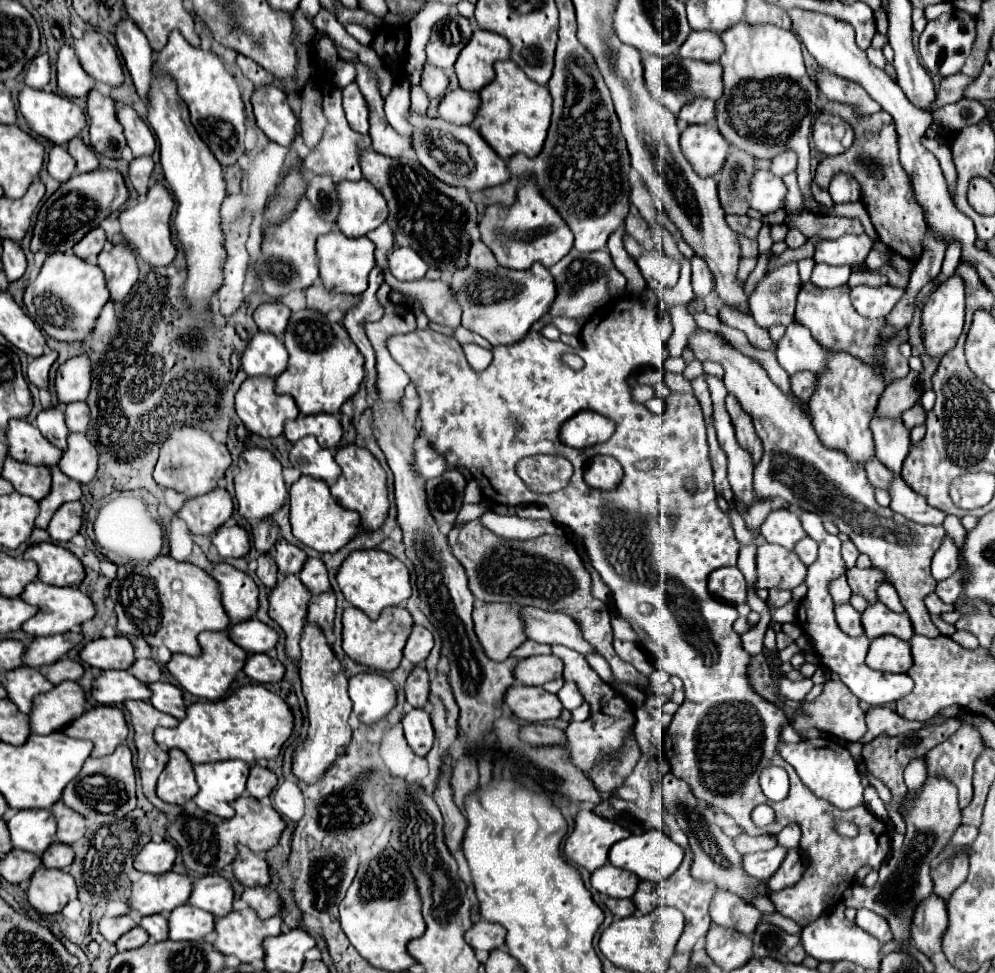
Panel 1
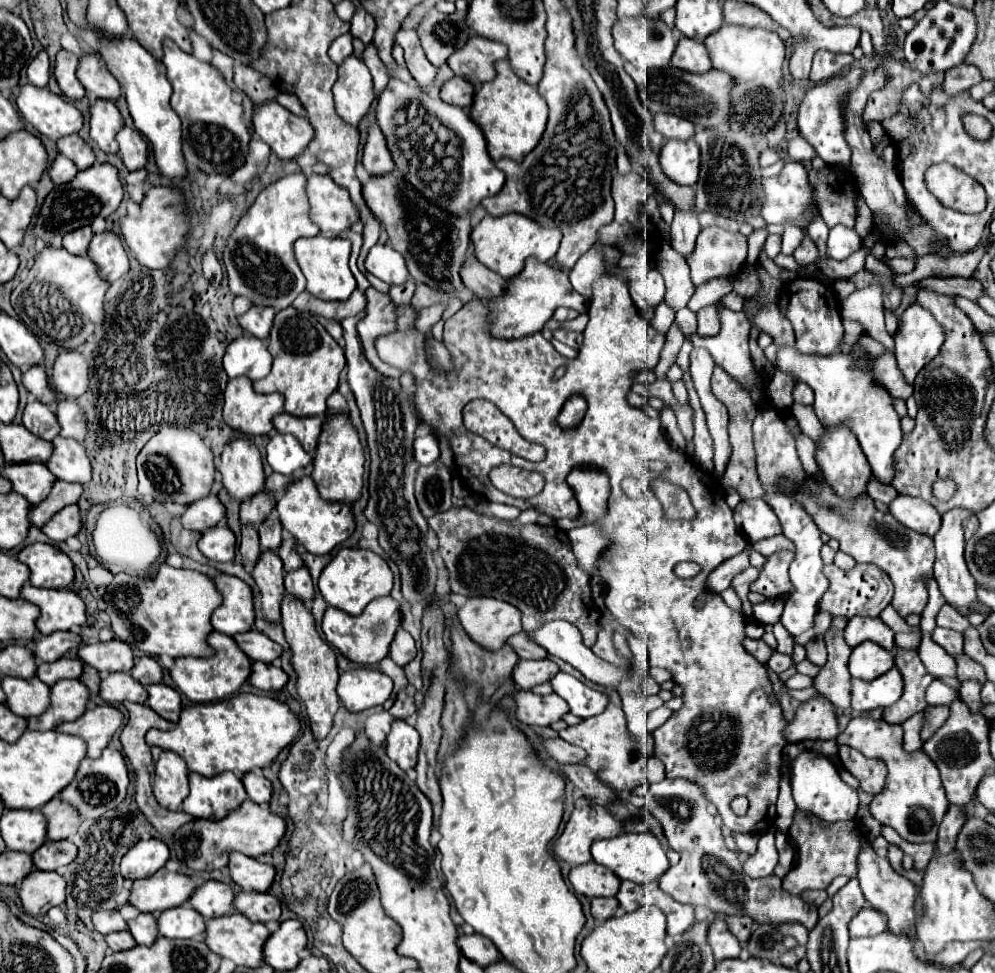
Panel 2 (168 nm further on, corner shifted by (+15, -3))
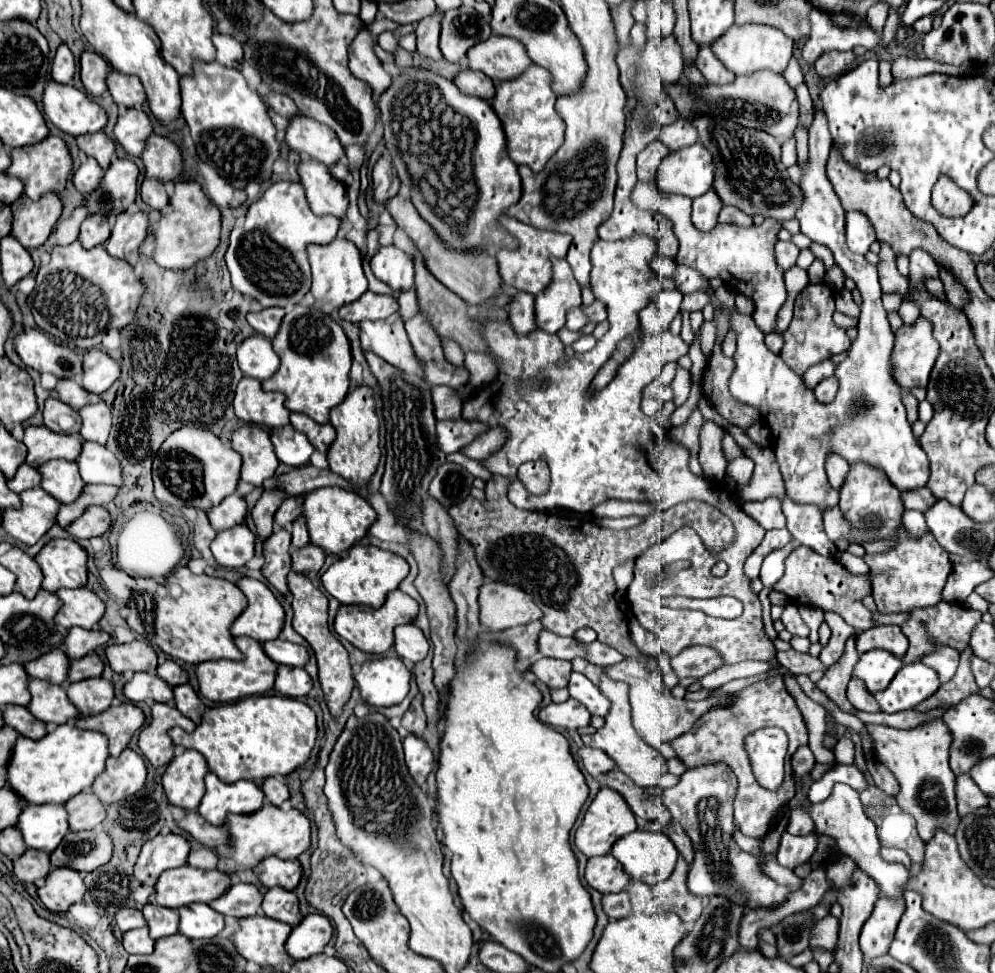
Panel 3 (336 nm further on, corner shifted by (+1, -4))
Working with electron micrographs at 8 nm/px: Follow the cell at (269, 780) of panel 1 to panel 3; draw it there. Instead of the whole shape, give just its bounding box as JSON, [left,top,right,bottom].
[261,776,289,806]

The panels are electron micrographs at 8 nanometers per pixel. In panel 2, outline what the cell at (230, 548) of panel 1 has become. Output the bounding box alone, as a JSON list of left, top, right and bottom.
[199,523,237,563]

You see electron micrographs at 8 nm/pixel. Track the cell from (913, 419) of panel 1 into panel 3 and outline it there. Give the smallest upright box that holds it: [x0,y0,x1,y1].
[903,392,917,424]

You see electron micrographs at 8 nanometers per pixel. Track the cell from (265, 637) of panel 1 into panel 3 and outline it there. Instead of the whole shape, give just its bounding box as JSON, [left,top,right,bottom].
[263,638,309,666]

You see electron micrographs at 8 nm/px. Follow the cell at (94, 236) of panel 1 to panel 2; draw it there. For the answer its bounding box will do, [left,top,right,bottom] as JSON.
[63,227,93,255]

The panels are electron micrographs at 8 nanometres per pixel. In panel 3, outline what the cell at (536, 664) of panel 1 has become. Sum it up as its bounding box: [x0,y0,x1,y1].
[531,658,571,688]

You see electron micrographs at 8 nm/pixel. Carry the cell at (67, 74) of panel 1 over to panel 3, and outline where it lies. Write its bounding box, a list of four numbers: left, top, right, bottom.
[79,50,111,96]

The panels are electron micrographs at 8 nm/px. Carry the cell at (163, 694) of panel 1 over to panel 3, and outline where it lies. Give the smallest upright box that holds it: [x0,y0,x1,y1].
[173,684,203,724]

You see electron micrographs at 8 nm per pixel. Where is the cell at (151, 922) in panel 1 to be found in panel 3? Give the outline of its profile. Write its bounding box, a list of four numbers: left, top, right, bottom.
[143,904,179,940]

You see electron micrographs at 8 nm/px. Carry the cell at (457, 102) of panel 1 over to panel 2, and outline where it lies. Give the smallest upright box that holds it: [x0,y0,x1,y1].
[441,77,475,109]

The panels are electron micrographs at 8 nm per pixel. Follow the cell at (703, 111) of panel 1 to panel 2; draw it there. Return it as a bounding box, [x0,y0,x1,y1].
[653,113,693,139]

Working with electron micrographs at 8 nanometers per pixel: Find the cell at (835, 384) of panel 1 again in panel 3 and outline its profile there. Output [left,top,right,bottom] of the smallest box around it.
[839,462,905,542]

